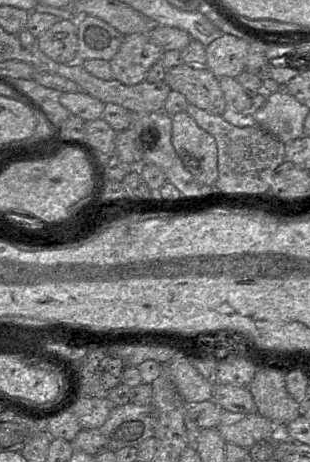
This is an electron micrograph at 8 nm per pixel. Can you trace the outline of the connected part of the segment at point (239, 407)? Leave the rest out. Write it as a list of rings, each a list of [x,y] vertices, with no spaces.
[[[215,384],[212,400],[223,410],[243,414],[258,412],[248,387]]]

